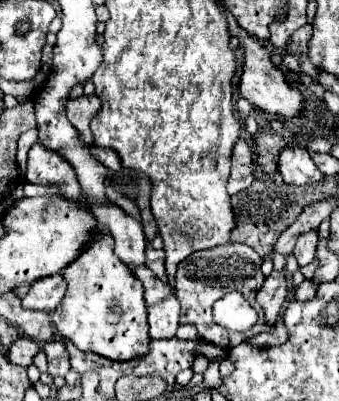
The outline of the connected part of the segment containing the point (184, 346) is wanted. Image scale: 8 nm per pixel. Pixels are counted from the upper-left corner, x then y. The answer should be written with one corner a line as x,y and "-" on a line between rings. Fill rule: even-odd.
178,338
170,340
152,340
150,352
132,368
136,376
158,374
164,382
174,384
176,374
184,368
190,368
194,362
196,342
182,342

